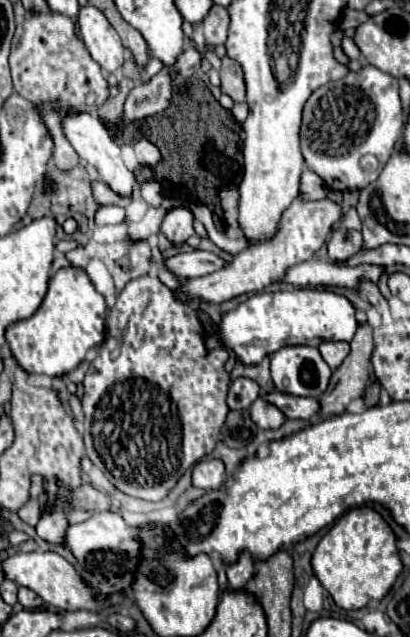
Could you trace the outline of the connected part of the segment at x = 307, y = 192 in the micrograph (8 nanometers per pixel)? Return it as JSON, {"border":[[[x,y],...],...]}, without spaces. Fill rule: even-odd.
{"border":[[[305,169],[301,175],[301,195],[305,199],[323,199],[327,197],[327,187],[317,173]]]}

